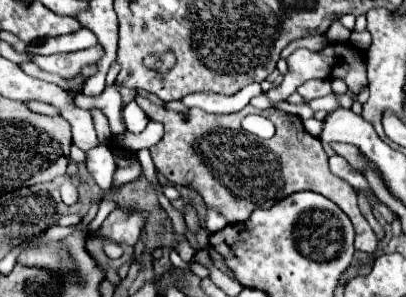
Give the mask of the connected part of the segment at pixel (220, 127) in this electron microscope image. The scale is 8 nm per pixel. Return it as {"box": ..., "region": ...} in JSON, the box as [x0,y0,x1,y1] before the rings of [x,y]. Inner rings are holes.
{"box":[148,105,378,253],"region":[[[150,105],[148,117],[164,123],[164,137],[150,147],[152,161],[156,169],[174,185],[194,187],[206,201],[208,207],[220,211],[228,225],[244,223],[250,213],[258,207],[272,207],[286,195],[302,189],[318,191],[328,199],[334,199],[350,217],[356,229],[356,249],[374,253],[378,237],[362,217],[356,199],[358,191],[344,179],[336,177],[328,167],[328,155],[322,149],[318,137],[312,137],[304,131],[302,119],[280,109],[264,109],[260,115],[268,117],[276,125],[276,135],[268,141],[262,141],[242,129],[242,119],[260,109],[244,107],[238,113],[230,115],[210,115],[202,109],[188,109],[186,115],[168,111],[164,107]],[[208,135],[208,137],[206,137]],[[206,143],[206,151],[202,151]]]}

